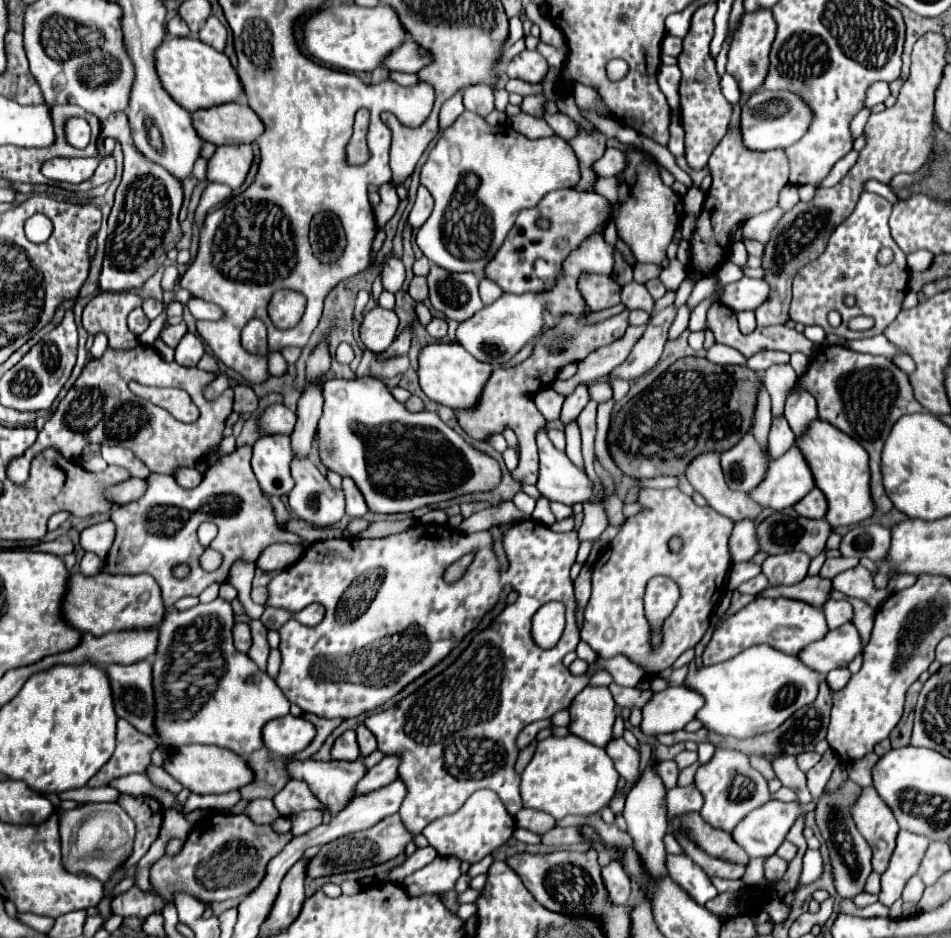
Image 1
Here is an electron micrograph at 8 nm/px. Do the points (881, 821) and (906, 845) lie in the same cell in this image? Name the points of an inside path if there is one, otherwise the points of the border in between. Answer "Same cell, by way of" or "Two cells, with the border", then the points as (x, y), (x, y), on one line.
Two cells, with the border (880, 875), (884, 872), (884, 869), (887, 869), (888, 861), (891, 859), (893, 850), (895, 850), (896, 837), (900, 829)

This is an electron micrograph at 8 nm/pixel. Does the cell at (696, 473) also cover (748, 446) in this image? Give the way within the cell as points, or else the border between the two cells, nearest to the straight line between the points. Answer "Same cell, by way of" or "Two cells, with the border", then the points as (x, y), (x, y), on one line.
Two cells, with the border (720, 455), (720, 463), (722, 471), (724, 472), (725, 482), (733, 490), (748, 493)

